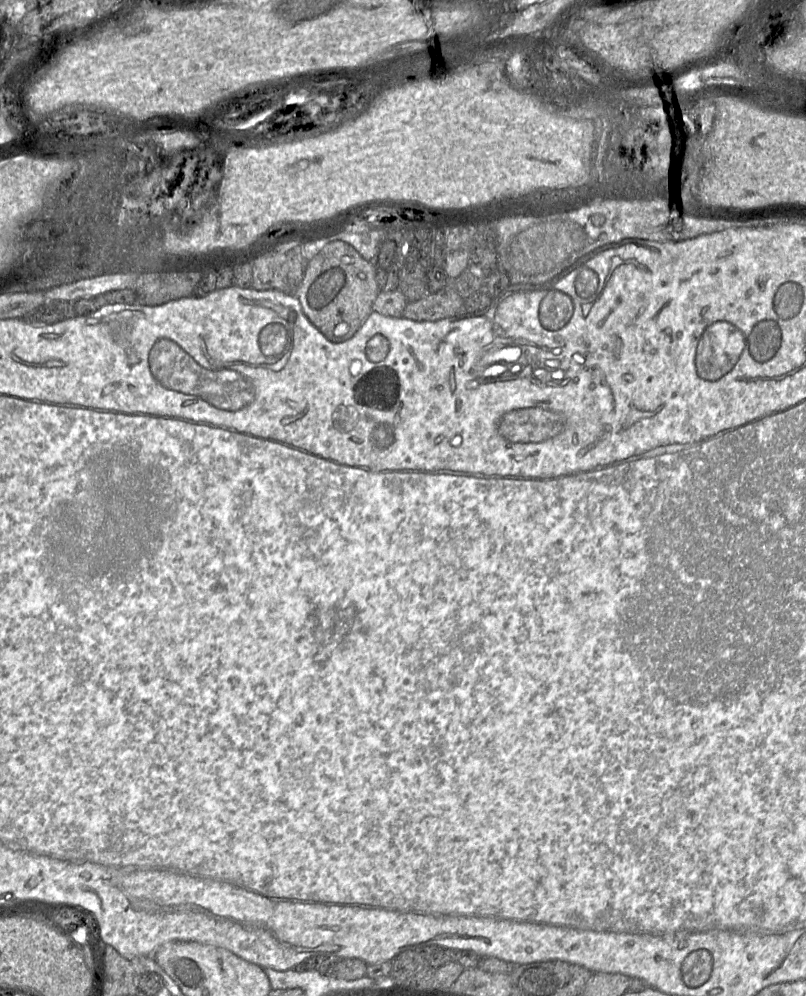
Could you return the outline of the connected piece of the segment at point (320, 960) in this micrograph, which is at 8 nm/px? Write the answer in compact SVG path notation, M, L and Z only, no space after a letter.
M313 957L292 969L317 969L324 975L345 980L366 976L368 964L359 958Z

